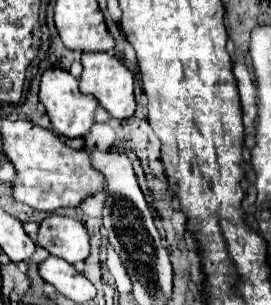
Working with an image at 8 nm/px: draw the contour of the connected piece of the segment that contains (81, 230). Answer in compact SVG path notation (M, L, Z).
M50 215L40 223L38 245L42 245L50 255L56 255L68 263L84 261L90 253L86 227L72 219Z

